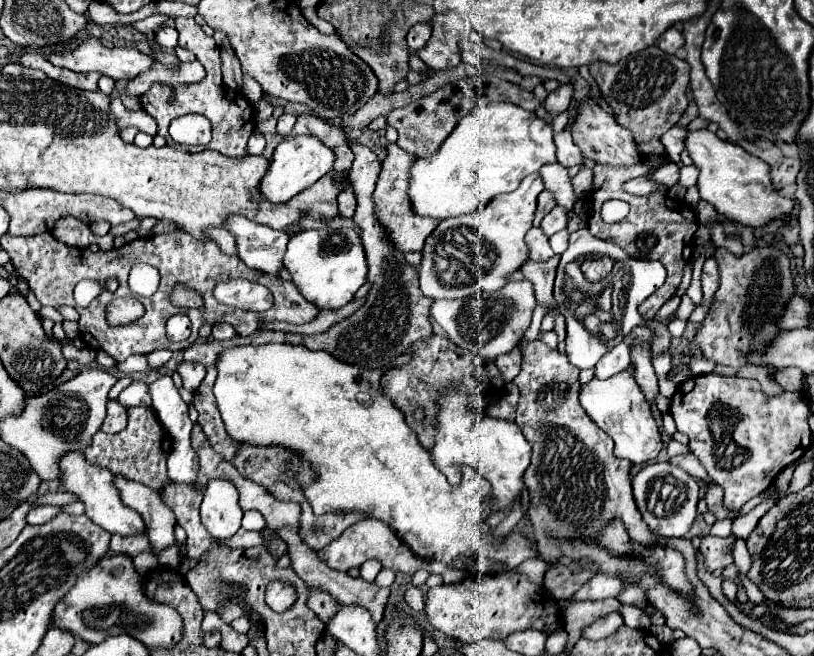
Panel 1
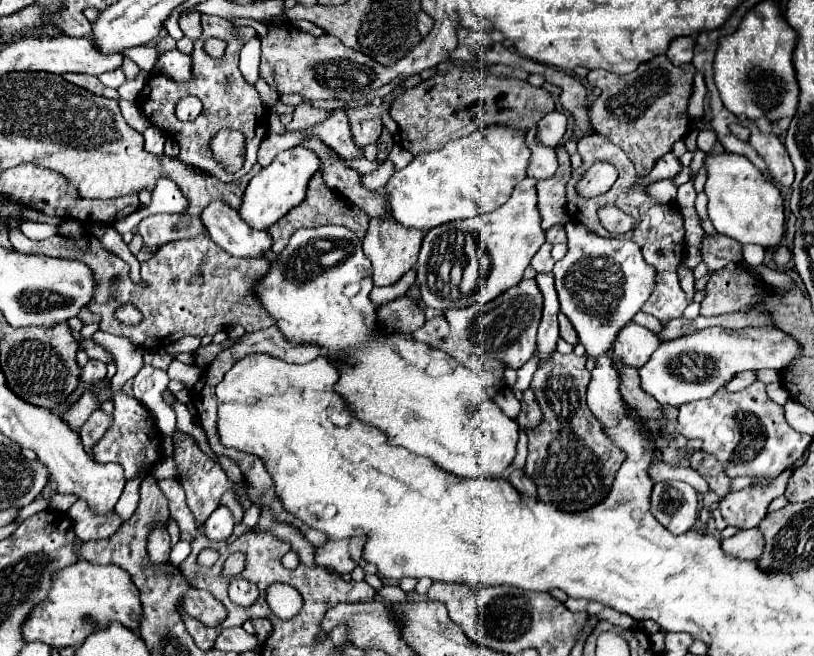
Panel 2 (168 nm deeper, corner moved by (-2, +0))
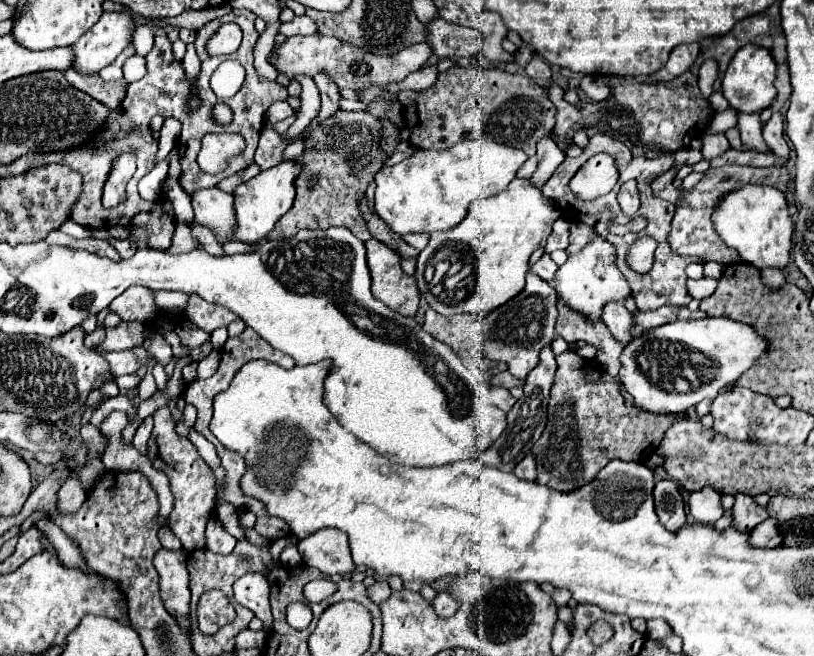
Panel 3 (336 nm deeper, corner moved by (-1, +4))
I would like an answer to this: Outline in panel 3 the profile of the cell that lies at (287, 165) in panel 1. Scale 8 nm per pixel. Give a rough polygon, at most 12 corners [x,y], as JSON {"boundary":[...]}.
{"boundary":[[278,163],[234,191],[240,243],[262,241],[292,207],[300,165]]}

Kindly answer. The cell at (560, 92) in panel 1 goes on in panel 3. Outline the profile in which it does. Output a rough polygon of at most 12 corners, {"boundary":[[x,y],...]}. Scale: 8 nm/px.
{"boundary":[[550,139],[538,141],[538,167],[530,177],[536,189],[554,175],[564,151]]}

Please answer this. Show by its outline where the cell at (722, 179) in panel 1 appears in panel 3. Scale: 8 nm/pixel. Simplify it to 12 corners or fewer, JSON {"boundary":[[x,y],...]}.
{"boundary":[[746,185],[718,203],[722,241],[756,269],[786,269],[784,193]]}

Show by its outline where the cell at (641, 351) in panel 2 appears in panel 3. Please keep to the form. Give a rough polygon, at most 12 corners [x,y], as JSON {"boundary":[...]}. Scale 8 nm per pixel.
{"boundary":[[606,303],[602,321],[620,343],[630,335],[632,313],[624,303]]}

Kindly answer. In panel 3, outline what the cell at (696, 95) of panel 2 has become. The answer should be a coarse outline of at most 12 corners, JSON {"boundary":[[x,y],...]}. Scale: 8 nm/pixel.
{"boundary":[[706,59],[700,67],[698,85],[708,99],[718,77],[718,63]]}

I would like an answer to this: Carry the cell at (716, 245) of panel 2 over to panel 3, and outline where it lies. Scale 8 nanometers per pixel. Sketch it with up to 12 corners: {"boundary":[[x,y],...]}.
{"boundary":[[710,167],[680,189],[672,251],[724,265],[738,253],[722,243],[712,213],[746,183],[786,193],[786,167]]}

